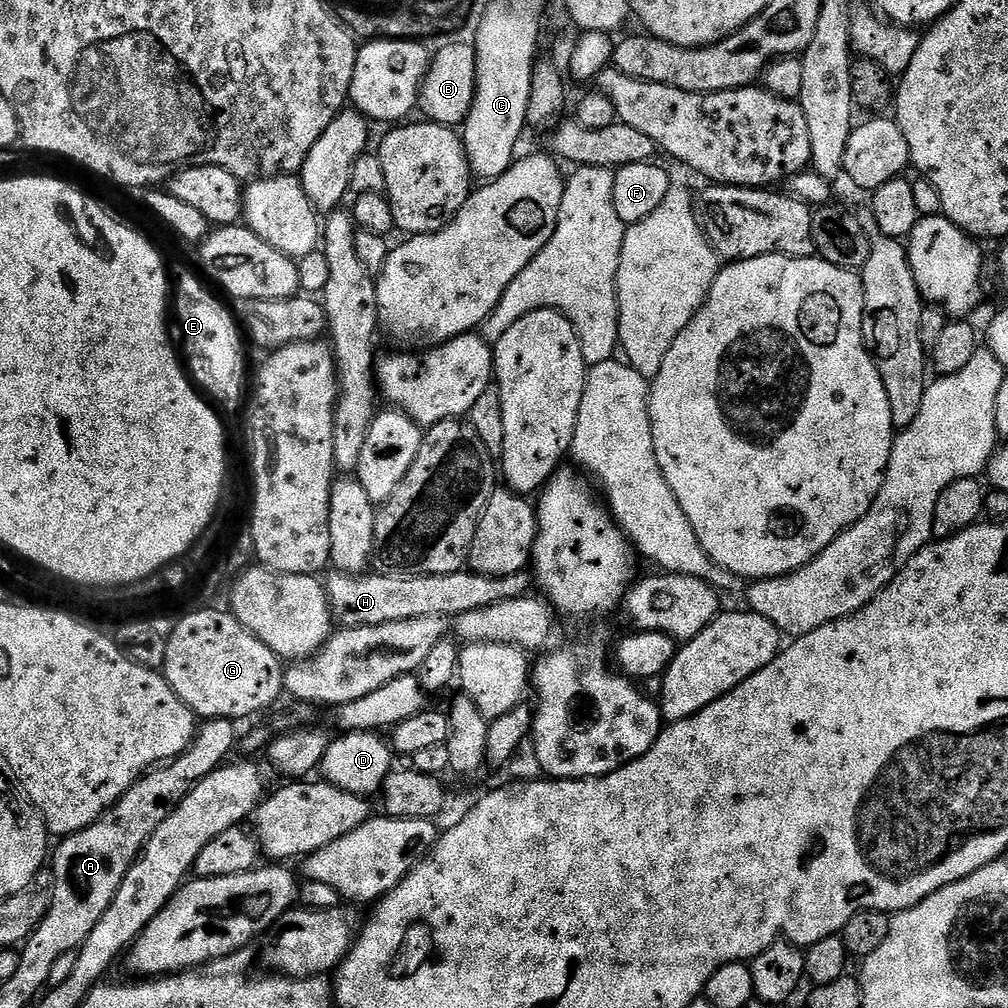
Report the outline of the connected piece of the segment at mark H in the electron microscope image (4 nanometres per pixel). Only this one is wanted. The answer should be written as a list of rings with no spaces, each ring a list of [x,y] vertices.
[[[335,570],[327,573],[328,580],[323,581],[324,593],[328,595],[332,619],[340,628],[382,626],[386,622],[406,622],[410,618],[455,618],[470,610],[482,610],[510,598],[527,596],[530,592],[530,576],[527,571],[509,576],[487,576],[471,570],[433,576],[368,575]]]

